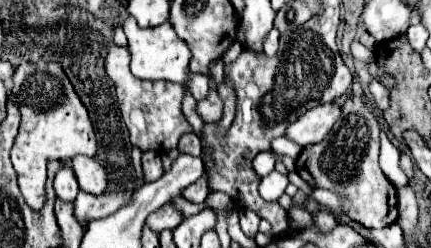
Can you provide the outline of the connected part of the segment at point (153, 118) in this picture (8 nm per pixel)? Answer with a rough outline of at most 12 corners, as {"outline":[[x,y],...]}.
{"outline":[[111,45],[105,73],[131,145],[165,153],[191,125],[185,87],[143,81],[125,47]]}

